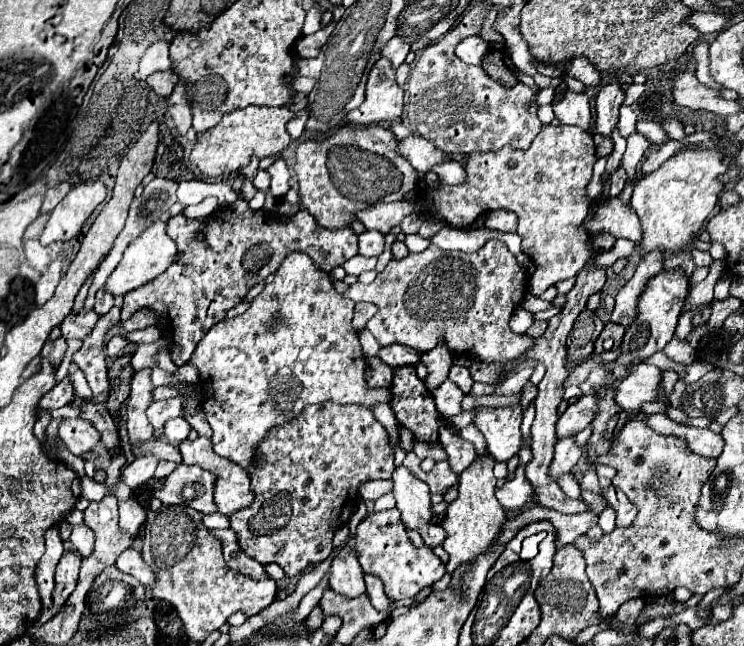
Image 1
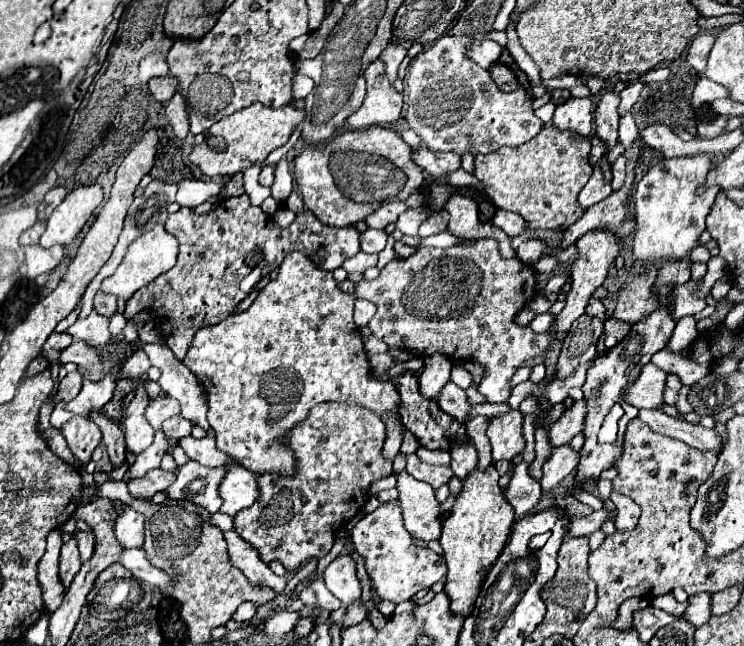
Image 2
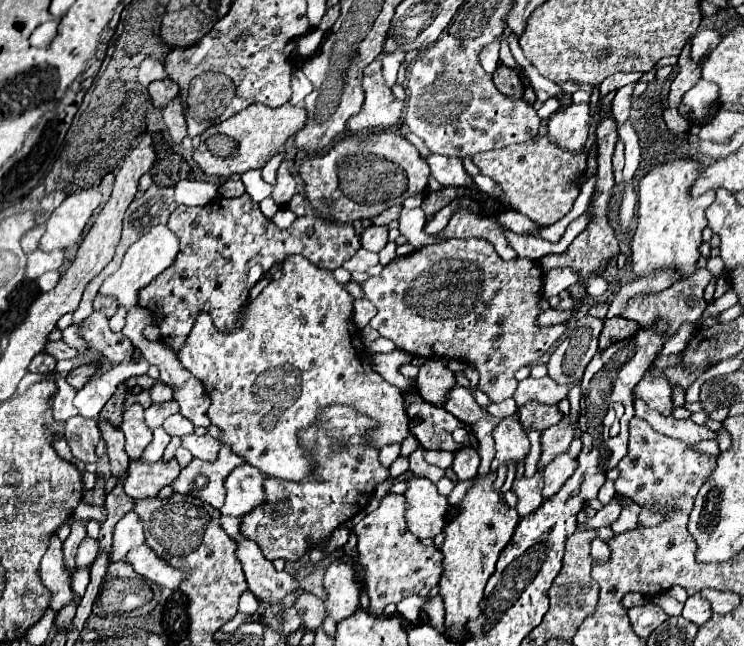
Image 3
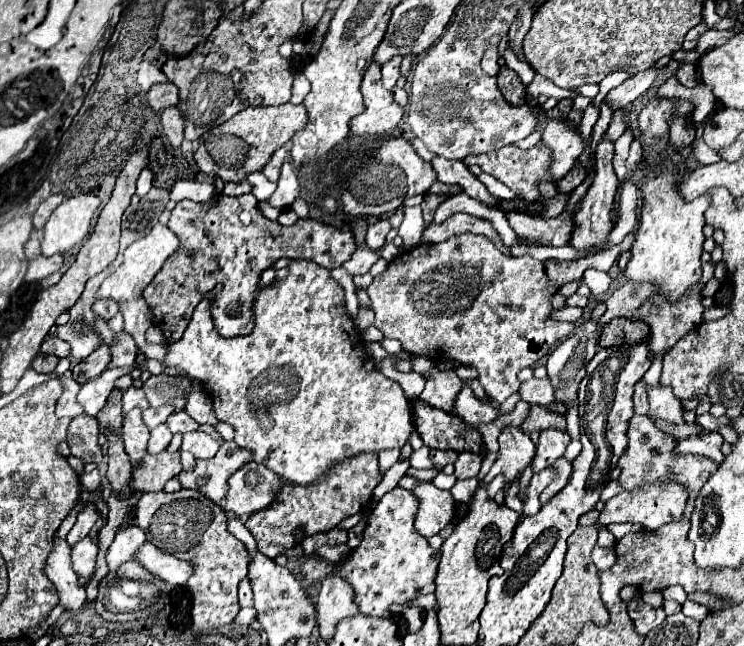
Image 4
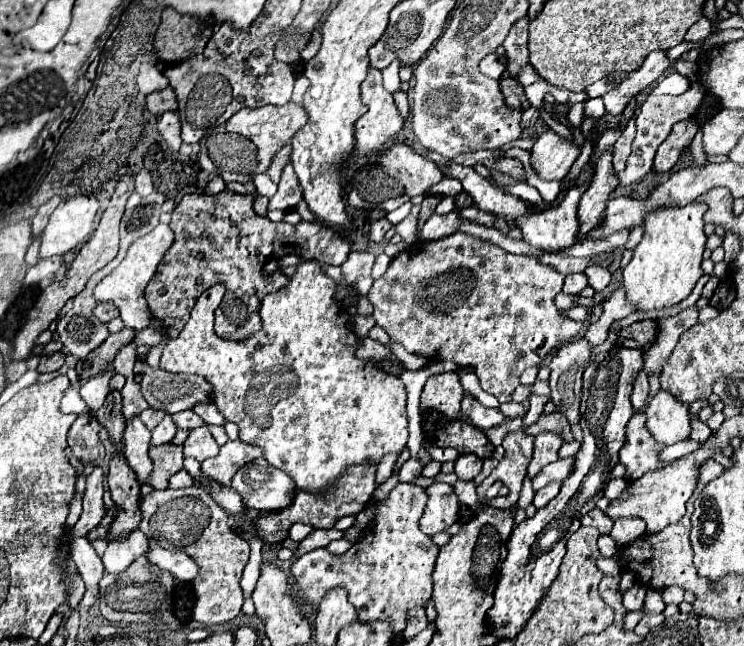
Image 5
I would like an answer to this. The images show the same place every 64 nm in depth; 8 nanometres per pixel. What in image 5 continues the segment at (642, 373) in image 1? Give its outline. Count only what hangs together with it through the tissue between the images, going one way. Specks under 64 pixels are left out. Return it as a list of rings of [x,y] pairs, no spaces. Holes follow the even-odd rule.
[[[658,390],[658,394],[648,402],[646,426],[660,444],[676,444],[690,438],[690,410],[686,404],[678,402],[670,392]]]

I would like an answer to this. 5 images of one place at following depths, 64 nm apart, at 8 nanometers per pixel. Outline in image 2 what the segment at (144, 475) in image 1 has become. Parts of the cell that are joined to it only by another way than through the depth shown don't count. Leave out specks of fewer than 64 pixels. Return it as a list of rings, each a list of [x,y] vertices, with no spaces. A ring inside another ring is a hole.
[[[158,430],[154,442],[152,442],[142,454],[138,454],[136,462],[132,464],[132,468],[130,468],[130,478],[144,476],[148,470],[158,468],[158,466],[160,466],[160,460],[162,460],[162,454],[166,452],[168,446],[170,446],[170,442],[168,442],[166,434],[164,434],[162,430]]]

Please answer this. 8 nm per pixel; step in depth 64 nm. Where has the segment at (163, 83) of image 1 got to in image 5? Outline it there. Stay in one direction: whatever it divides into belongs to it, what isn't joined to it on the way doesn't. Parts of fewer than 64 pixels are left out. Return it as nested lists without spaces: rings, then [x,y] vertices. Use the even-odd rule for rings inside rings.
[[[170,86],[164,88],[164,90],[160,90],[160,92],[152,92],[150,96],[146,96],[146,106],[148,106],[148,110],[150,110],[152,116],[160,118],[164,112],[176,110],[176,106],[178,106],[176,94],[174,94],[174,90]]]

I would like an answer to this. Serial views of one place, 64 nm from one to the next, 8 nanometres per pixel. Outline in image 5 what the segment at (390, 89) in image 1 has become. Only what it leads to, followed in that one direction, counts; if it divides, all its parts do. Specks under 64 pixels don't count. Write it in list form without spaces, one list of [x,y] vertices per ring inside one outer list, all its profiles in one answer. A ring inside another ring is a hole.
[[[368,68],[368,76],[362,82],[362,94],[360,94],[362,102],[368,106],[368,112],[356,122],[356,150],[362,158],[366,156],[374,156],[378,152],[382,152],[402,130],[402,116],[398,114],[396,102],[392,98],[392,94],[382,86],[382,76],[380,70],[376,68]]]

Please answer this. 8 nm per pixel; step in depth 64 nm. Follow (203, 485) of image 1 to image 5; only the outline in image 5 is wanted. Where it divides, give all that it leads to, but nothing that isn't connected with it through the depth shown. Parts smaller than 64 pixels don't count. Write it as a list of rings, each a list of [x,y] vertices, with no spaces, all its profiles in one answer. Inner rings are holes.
[[[240,438],[228,440],[220,448],[218,456],[202,462],[202,470],[212,480],[228,486],[238,468],[242,468],[244,464],[248,464],[248,462],[260,458],[260,456],[262,456],[262,450],[258,450],[258,446],[250,446],[248,442],[242,442]]]

